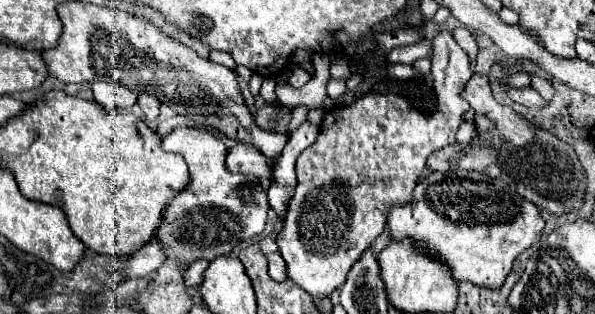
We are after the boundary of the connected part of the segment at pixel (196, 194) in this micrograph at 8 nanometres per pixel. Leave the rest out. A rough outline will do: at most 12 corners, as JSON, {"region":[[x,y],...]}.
{"region":[[182,126],[162,138],[190,184],[158,242],[190,264],[262,234],[268,194],[226,168],[220,138]]}

